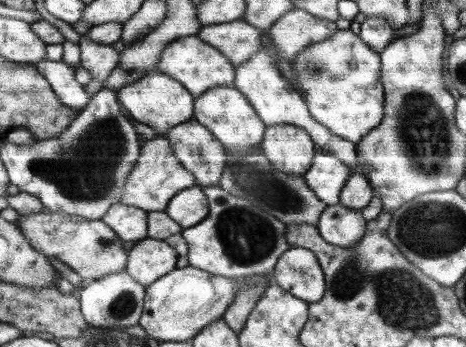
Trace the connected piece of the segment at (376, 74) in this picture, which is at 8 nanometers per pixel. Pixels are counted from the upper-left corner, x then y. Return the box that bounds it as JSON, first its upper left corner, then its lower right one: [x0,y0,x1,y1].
[291,29,385,144]

